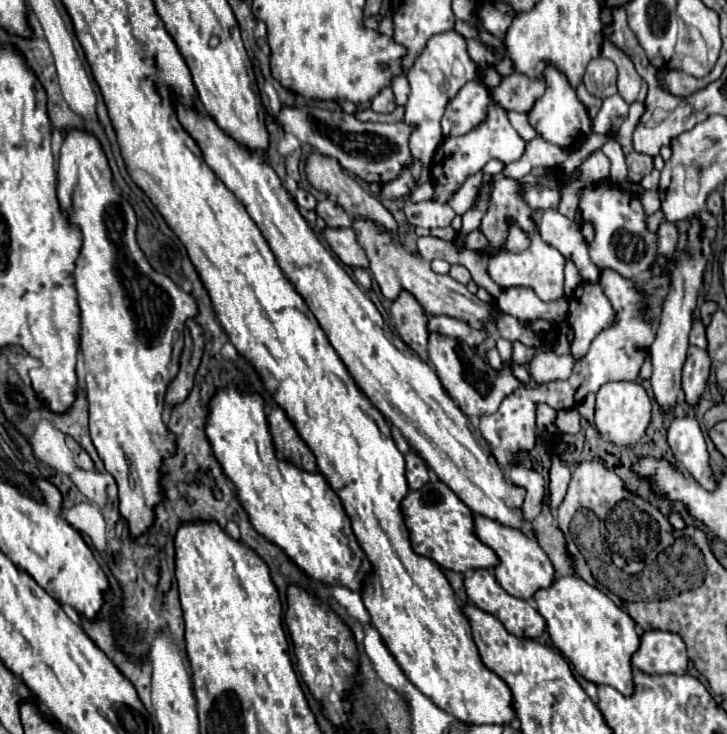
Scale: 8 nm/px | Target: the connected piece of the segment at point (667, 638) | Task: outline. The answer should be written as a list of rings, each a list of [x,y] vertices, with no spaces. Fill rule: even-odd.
[[[648,630],[640,636],[640,646],[632,656],[632,666],[646,674],[684,674],[688,664],[686,646],[678,634]]]

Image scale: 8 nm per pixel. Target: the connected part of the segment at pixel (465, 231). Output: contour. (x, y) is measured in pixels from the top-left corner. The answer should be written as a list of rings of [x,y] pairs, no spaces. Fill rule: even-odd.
[[[470,208],[470,210],[462,216],[462,230],[458,232],[459,238],[466,238],[472,230],[476,230],[478,224],[480,224],[480,220],[482,220],[482,212],[478,212],[478,208]]]

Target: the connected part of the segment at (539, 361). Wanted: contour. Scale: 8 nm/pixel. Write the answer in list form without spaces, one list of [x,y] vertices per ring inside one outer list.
[[[554,350],[550,352],[540,352],[538,356],[534,356],[534,360],[528,366],[530,376],[538,382],[550,382],[550,380],[564,380],[570,376],[574,366],[574,358],[570,354],[556,354]]]

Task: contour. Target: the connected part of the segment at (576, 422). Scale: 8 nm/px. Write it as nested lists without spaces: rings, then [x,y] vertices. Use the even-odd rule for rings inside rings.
[[[576,408],[560,410],[556,418],[556,426],[566,434],[578,434],[580,432],[580,414]]]

